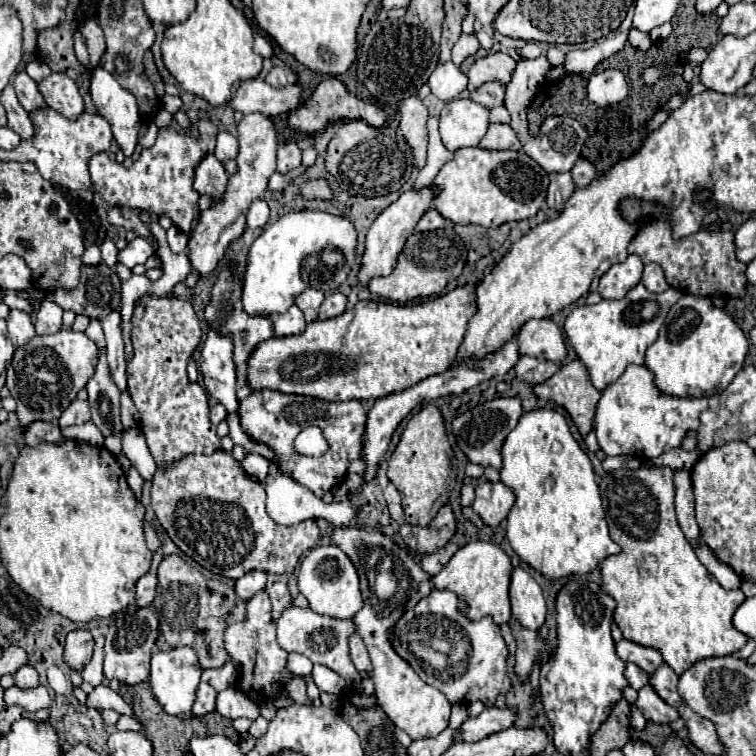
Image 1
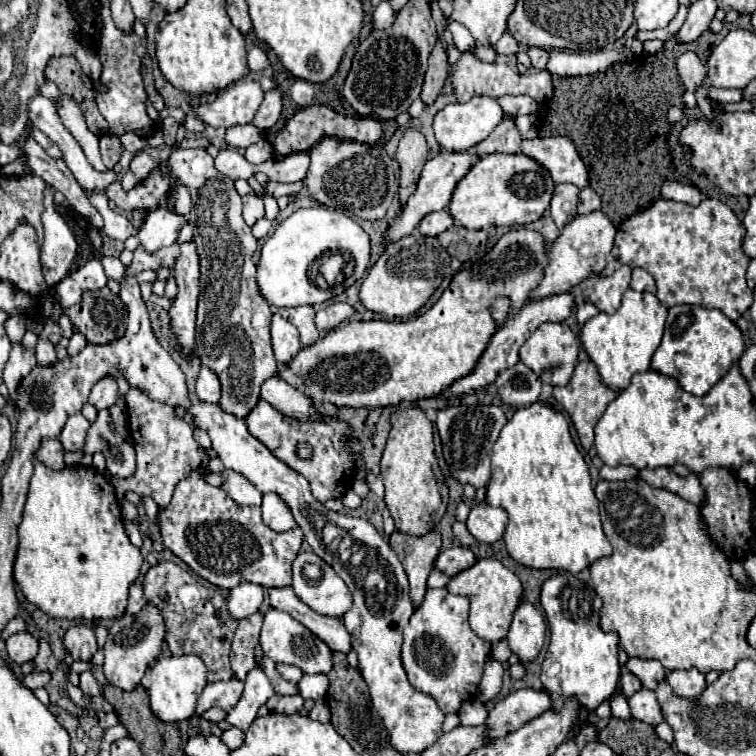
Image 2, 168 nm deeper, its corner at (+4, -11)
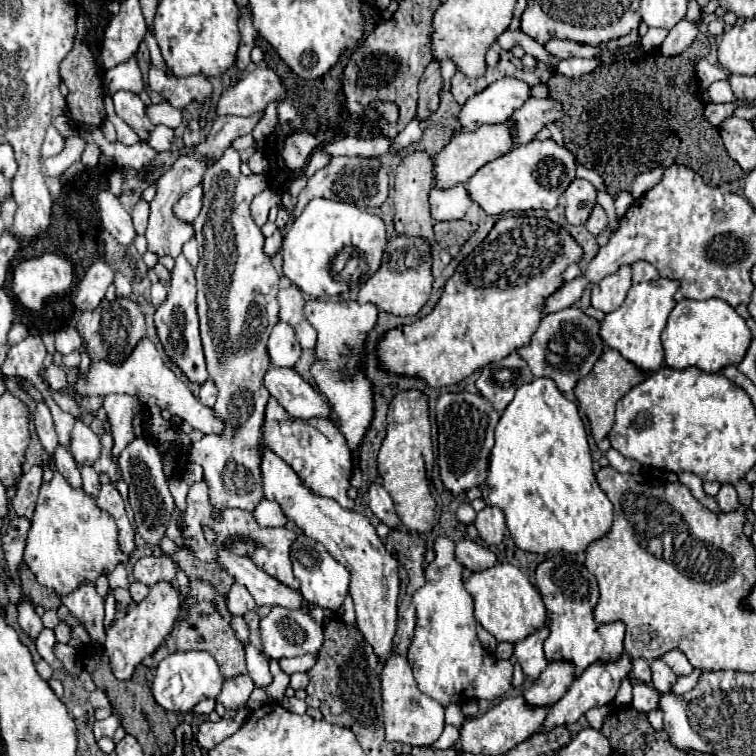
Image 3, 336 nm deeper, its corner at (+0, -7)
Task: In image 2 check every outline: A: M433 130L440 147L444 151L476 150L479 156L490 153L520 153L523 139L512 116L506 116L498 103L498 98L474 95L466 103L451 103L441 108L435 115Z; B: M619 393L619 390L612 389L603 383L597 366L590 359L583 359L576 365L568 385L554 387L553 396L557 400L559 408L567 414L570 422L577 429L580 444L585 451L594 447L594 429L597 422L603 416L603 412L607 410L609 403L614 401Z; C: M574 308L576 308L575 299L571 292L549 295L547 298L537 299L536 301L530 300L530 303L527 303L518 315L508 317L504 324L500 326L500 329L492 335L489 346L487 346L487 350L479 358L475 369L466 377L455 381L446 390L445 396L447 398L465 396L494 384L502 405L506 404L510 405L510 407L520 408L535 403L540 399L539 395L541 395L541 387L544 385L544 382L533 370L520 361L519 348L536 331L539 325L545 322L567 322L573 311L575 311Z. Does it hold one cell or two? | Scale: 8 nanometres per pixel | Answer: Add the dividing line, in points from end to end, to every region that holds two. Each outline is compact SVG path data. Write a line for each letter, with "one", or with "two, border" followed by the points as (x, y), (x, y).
A: two, border (506, 116), (490, 132), (474, 149)
B: one
C: two, border (519, 359), (515, 364), (504, 369), (494, 379), (494, 383)

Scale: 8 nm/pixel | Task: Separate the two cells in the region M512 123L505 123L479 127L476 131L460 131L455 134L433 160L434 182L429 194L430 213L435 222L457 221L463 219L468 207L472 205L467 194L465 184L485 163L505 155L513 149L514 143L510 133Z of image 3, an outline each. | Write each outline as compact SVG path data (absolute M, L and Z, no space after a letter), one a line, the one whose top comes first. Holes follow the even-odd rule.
M507 120L505 123L479 127L476 131L465 132L461 130L460 133L455 134L433 160L433 188L446 190L455 187L455 185L467 183L469 178L475 175L485 163L489 163L489 161L511 151L514 146L510 133L511 125L510 120Z
M465 184L455 185L446 190L432 188L428 201L435 222L463 219L468 207L472 205Z

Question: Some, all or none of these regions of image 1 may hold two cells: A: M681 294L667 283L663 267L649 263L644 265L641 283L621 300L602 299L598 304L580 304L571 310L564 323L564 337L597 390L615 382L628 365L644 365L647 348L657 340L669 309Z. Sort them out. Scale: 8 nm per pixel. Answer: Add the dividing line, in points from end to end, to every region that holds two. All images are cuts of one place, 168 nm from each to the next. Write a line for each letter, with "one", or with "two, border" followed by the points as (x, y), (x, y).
A: two, border (641, 283), (654, 292), (663, 291), (669, 286)

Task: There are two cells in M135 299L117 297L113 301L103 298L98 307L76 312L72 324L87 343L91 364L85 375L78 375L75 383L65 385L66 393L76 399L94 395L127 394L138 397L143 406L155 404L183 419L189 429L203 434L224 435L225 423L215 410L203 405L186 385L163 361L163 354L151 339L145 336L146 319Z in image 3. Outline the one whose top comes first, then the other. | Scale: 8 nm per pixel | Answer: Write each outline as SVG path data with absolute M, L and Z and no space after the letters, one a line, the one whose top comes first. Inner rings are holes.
M117 297L113 301L103 298L98 307L89 311L76 312L72 324L87 343L91 360L110 360L120 363L145 336L146 319L135 299Z
M144 336L120 363L110 363L110 360L92 360L85 375L78 375L75 383L66 384L65 391L76 399L94 395L134 395L142 401L143 406L155 404L161 410L167 409L172 415L181 417L185 425L188 423L191 425L188 426L189 429L201 431L203 434L224 435L223 420L215 415L213 408L203 405L200 399L195 397L188 385L165 364L163 358L163 354L153 341Z

